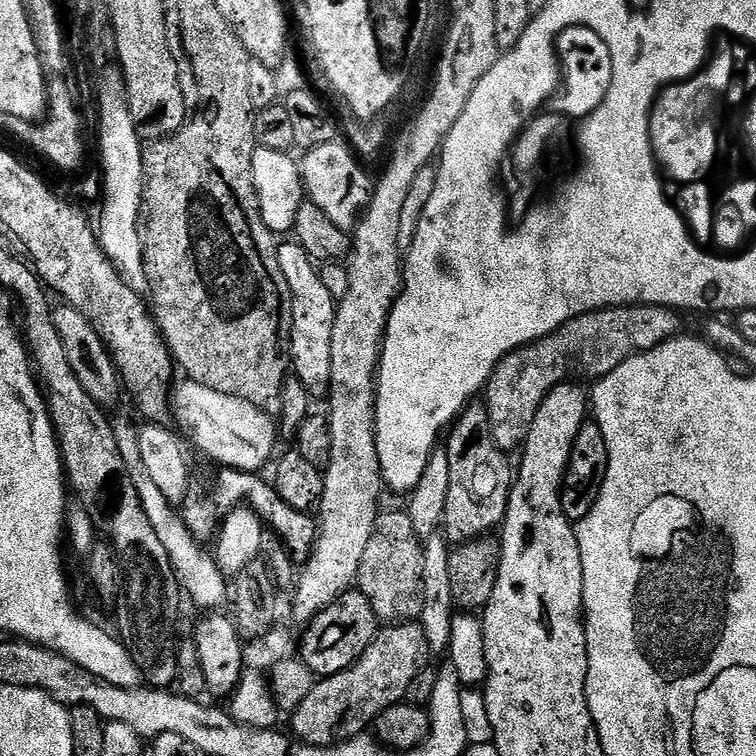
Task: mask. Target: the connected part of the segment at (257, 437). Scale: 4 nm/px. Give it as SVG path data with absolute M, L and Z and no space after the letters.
M187 378L179 380L170 392L175 424L219 467L259 473L269 460L278 438L276 424L269 417L271 415L245 399L222 394Z

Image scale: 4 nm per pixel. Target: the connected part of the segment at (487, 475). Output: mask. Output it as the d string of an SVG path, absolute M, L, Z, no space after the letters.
M473 402L456 417L446 436L446 447L449 452L450 486L447 491L445 514L442 529L448 538L449 545L468 544L472 540L487 537L491 528L499 529L504 522L508 509L508 495L512 492L514 464L508 461L509 453L499 448L494 442L490 430L488 409L483 403Z

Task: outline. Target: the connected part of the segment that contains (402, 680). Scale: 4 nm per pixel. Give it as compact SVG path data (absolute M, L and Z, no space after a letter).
M396 622L391 626L384 626L376 633L370 646L356 659L352 667L342 670L333 676L317 679L306 698L295 705L292 716L292 728L296 731L299 743L313 748L330 748L337 742L351 740L365 731L364 727L371 725L376 717L390 706L401 703L404 696L412 688L412 683L420 676L420 671L428 664L430 651L419 623Z

